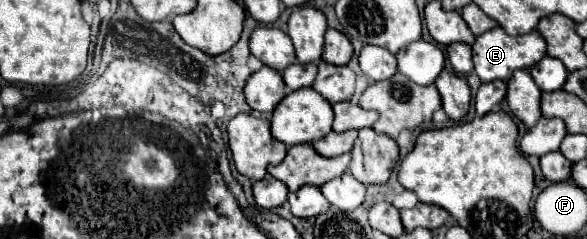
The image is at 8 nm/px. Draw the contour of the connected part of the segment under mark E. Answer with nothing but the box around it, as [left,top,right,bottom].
[472,28,546,80]

